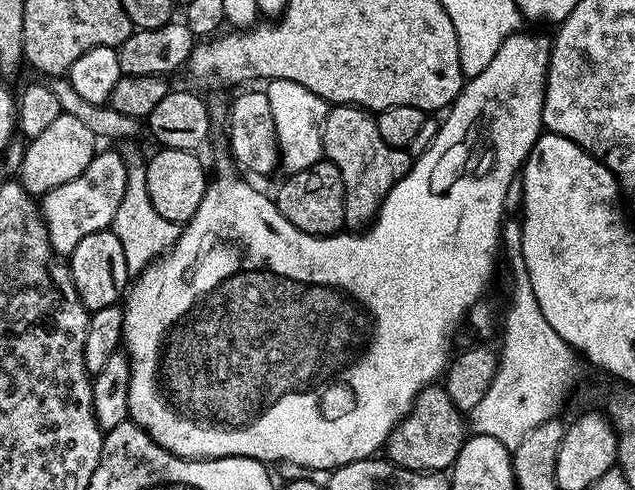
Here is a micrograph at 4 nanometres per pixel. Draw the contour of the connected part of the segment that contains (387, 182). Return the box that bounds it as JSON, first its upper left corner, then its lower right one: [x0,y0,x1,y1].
[322,105,412,229]

